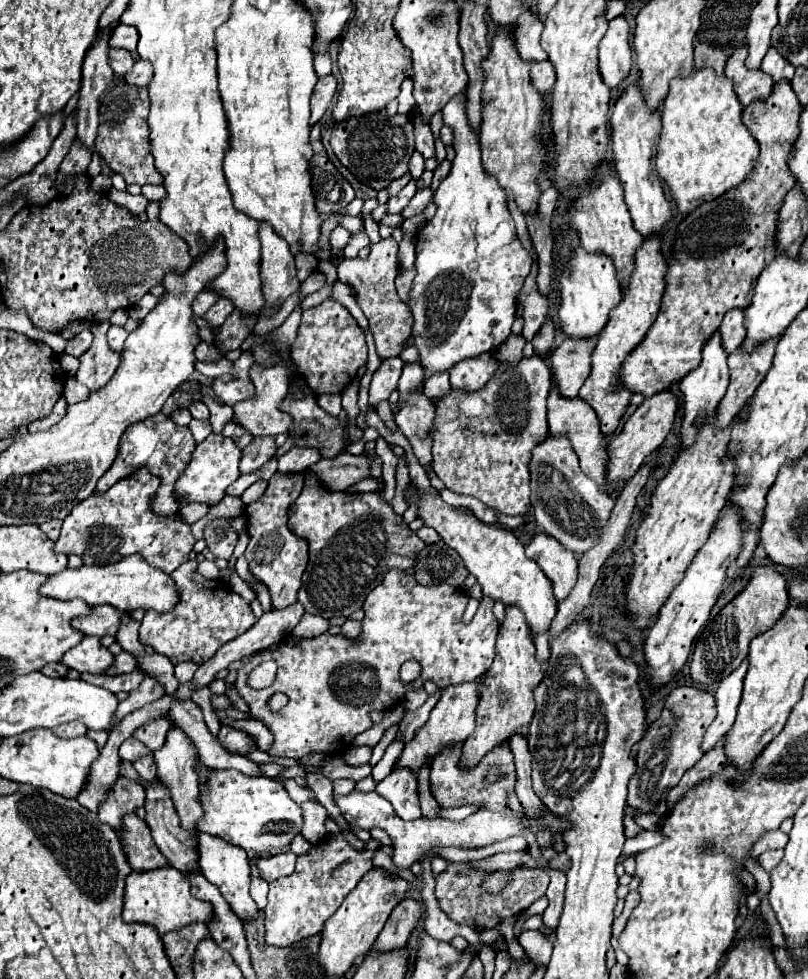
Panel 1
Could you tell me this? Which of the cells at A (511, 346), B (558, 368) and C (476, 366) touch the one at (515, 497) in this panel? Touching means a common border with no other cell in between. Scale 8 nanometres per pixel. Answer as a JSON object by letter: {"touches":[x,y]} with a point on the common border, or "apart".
{"A":{"touches":[512,365]},"B":{"touches":[550,375]},"C":{"touches":[480,387]}}

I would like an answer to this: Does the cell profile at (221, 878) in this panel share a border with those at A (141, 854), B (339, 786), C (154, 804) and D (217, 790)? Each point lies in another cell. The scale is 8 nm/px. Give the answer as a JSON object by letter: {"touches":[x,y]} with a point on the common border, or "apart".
{"A":"apart","B":"apart","C":{"touches":[199,854]},"D":{"touches":[224,840]}}

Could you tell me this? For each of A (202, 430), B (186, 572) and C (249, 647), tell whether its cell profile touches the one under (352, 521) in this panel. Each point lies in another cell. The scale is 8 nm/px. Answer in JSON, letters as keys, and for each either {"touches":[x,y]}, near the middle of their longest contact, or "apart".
{"A":"apart","B":"apart","C":{"touches":[301,605]}}

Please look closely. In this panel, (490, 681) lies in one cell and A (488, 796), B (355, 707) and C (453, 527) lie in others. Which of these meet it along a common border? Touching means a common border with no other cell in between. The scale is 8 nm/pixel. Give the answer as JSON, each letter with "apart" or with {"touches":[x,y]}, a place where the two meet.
{"A":{"touches":[481,760]},"B":{"touches":[495,651]},"C":{"touches":[524,616]}}

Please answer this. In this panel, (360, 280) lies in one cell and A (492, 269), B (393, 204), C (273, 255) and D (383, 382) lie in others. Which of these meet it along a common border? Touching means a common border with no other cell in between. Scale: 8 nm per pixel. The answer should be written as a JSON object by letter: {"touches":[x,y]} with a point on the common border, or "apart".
{"A":{"touches":[411,315]},"B":"apart","C":"apart","D":{"touches":[390,356]}}

